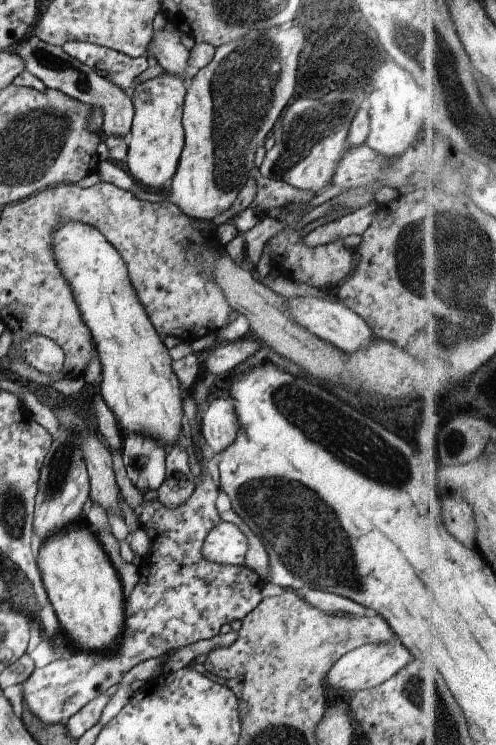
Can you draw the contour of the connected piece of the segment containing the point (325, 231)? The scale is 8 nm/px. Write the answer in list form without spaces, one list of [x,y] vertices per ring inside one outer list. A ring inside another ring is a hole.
[[[375,204],[361,208],[335,221],[317,227],[304,237],[305,244],[315,247],[328,244],[336,239],[344,239],[346,236],[362,234],[370,226],[378,206],[379,204]]]

